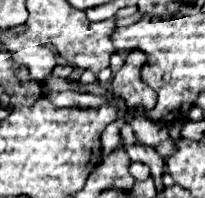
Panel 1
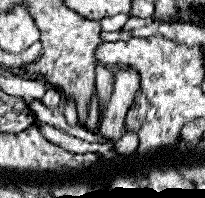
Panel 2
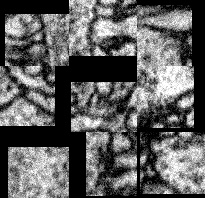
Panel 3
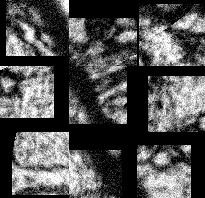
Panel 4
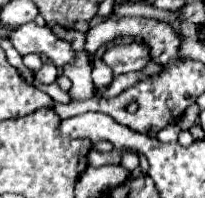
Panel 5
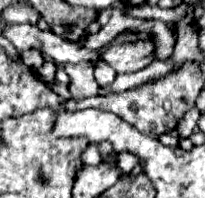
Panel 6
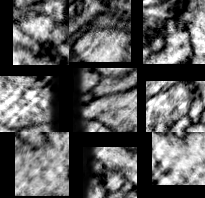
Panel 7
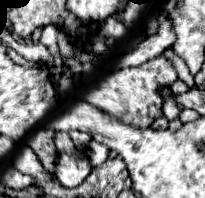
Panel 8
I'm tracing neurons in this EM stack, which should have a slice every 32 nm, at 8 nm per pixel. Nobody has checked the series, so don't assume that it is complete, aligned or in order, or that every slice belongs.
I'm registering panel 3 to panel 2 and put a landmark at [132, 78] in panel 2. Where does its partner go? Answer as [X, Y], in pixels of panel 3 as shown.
[127, 49]

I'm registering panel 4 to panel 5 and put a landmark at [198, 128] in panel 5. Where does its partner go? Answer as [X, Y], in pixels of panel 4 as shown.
[177, 150]

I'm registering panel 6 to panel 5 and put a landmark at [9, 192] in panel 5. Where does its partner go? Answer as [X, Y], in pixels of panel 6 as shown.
[10, 191]

